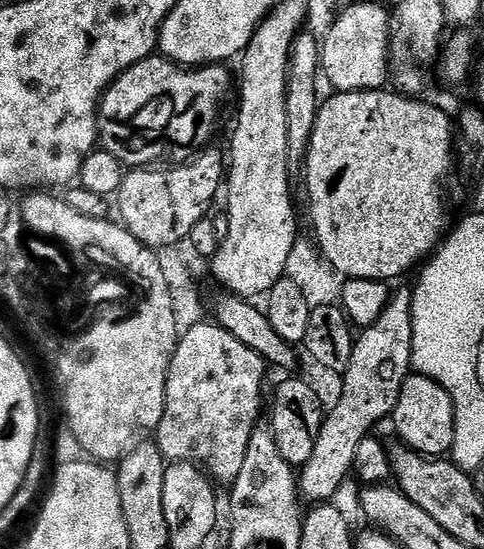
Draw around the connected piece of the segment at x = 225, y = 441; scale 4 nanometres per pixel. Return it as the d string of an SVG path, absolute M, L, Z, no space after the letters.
M203 321L194 328L189 329L188 333L180 336L178 345L174 349L174 355L170 359L170 368L166 378L166 400L164 401L164 415L160 417L160 425L156 428L156 442L163 459L170 463L192 463L201 469L215 484L232 485L236 477L240 477L240 468L244 465L244 453L248 453L248 441L252 441L254 428L259 426L258 409L262 405L262 382L266 379L268 364L265 359L261 359L248 345L243 345L241 341L236 341L232 333L228 333L213 321Z

